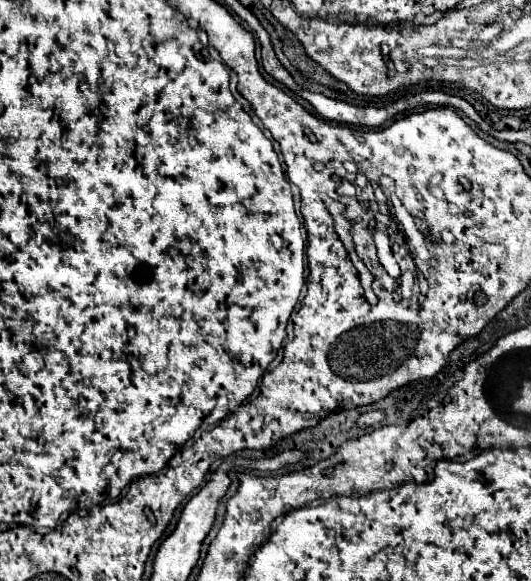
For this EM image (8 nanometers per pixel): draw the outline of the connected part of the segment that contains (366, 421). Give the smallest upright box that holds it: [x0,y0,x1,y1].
[361,411,385,429]

